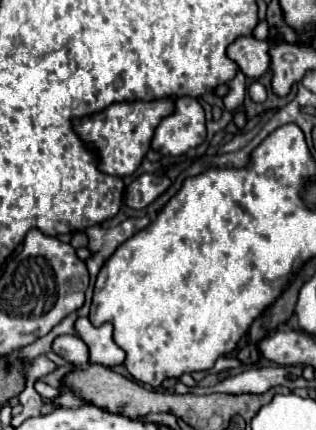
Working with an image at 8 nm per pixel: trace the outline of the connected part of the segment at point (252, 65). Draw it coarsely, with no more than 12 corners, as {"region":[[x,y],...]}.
{"region":[[243,36],[227,56],[247,78],[261,78],[269,68],[267,40]]}

